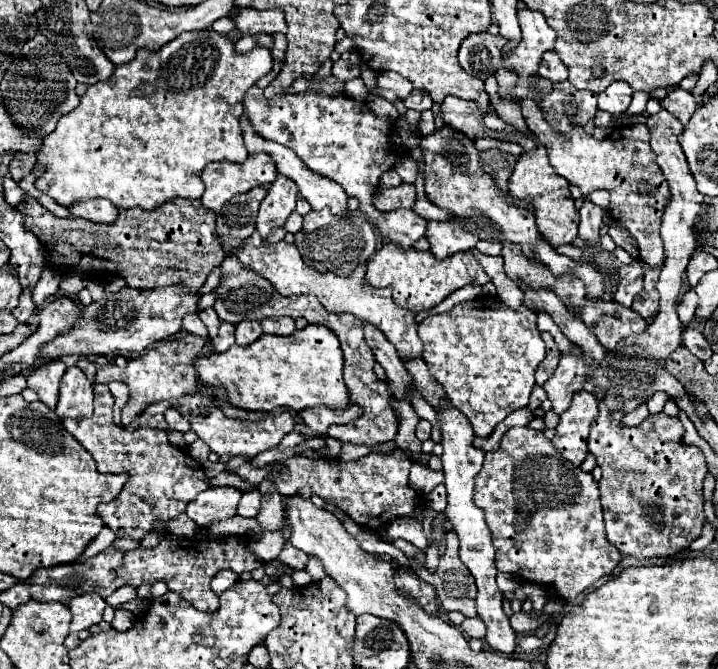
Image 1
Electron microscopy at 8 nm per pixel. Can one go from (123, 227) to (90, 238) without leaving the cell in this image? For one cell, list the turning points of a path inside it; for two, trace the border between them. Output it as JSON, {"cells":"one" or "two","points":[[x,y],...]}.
{"cells":"one","points":[[108,239]]}

